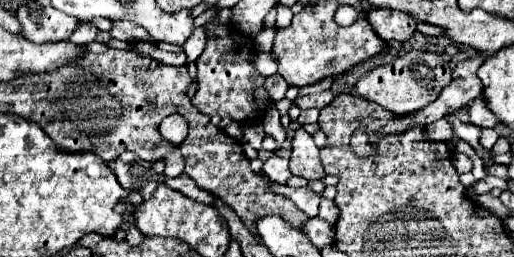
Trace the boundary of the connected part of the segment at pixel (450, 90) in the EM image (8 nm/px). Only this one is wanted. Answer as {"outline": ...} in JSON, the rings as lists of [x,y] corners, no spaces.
{"outline":[[[475,54],[473,58],[467,58],[463,62],[457,64],[457,68],[453,70],[453,82],[439,94],[439,98],[431,104],[427,104],[425,108],[421,108],[419,112],[407,114],[403,120],[397,120],[393,124],[383,126],[377,136],[387,136],[387,134],[397,134],[403,132],[415,124],[427,126],[447,114],[453,114],[459,108],[467,108],[471,106],[471,102],[475,98],[481,96],[481,80],[477,76],[479,66],[483,64],[485,56],[483,54]]]}

